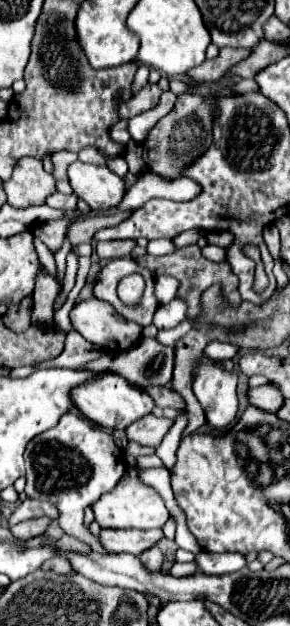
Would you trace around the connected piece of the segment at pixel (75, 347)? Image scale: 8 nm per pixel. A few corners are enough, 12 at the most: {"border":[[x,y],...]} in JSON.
{"border":[[78,332],[66,336],[64,352],[40,368],[74,368],[98,358],[98,346],[86,342]]}

